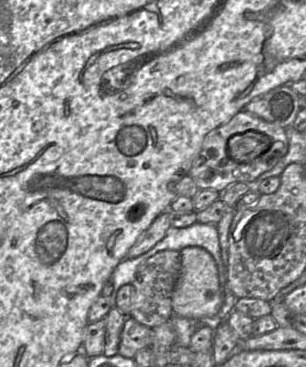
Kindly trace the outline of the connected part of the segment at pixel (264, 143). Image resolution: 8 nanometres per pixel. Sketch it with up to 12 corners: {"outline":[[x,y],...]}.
{"outline":[[246,131],[229,138],[227,154],[248,163],[265,152],[270,139]]}

